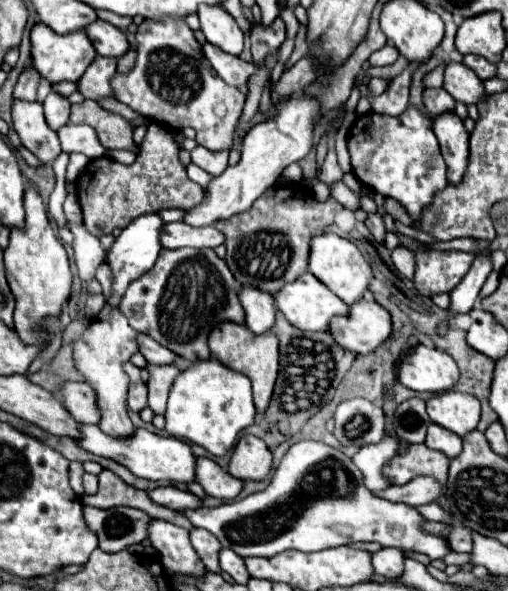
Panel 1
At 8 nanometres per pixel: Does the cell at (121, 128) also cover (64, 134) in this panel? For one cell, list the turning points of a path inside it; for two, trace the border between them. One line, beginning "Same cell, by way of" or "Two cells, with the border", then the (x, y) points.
Two cells, with the border (82, 124), (90, 125), (90, 127), (92, 127), (92, 129), (96, 131), (100, 143), (107, 150)

